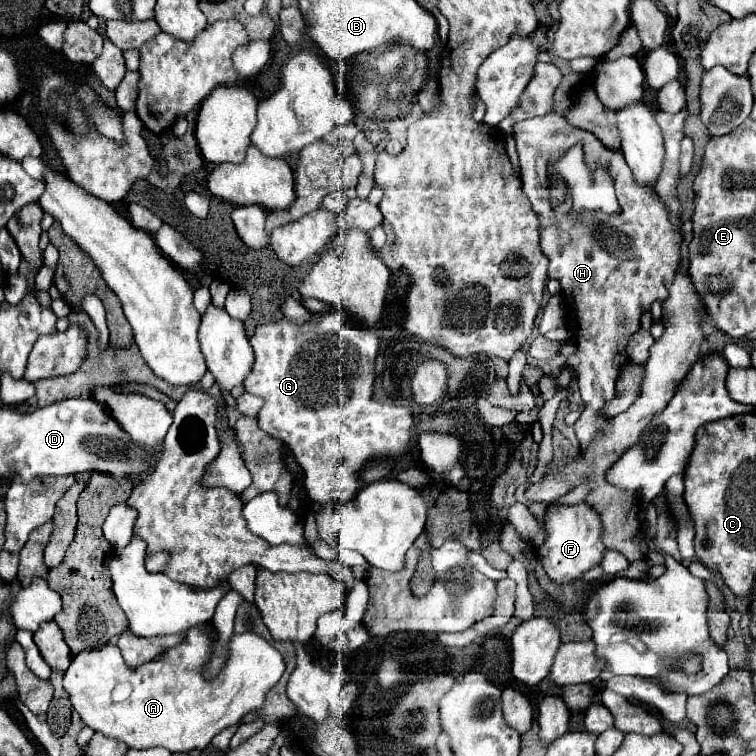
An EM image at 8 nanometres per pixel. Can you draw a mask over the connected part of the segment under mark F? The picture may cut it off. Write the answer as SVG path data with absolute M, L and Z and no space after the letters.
M585 504L557 506L557 508L549 506L545 522L547 522L547 540L539 548L539 558L551 580L555 580L557 584L573 582L583 572L591 570L601 562L605 546L601 542L601 520L597 518L595 510L591 510Z

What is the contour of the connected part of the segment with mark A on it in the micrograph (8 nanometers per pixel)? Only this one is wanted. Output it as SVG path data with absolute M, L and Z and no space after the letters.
M199 624L195 628L189 628L177 646L167 648L163 658L153 658L139 668L129 668L119 648L105 644L101 650L81 652L73 658L71 666L63 676L63 688L67 690L73 708L79 712L81 720L89 728L105 734L107 738L119 740L129 748L145 750L161 746L169 752L189 752L195 748L205 748L215 734L239 724L245 714L263 708L267 692L273 688L273 684L281 678L285 670L283 656L269 642L265 642L257 634L245 632L233 634L229 638L225 666L209 680L205 678L205 670L215 654L217 644L219 640L215 628L211 624Z

